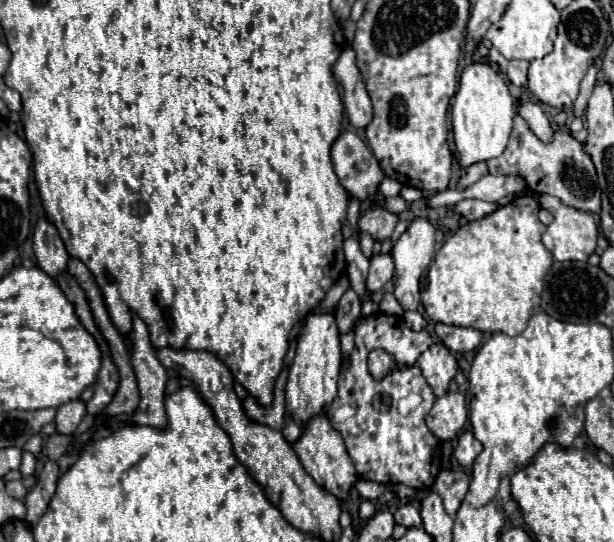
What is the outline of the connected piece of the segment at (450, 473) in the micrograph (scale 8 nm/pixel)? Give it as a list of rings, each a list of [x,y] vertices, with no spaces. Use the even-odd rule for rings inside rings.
[[[461,468],[441,470],[435,484],[431,486],[443,498],[443,506],[451,518],[455,518],[457,508],[461,506],[467,490],[469,490],[469,476]]]

